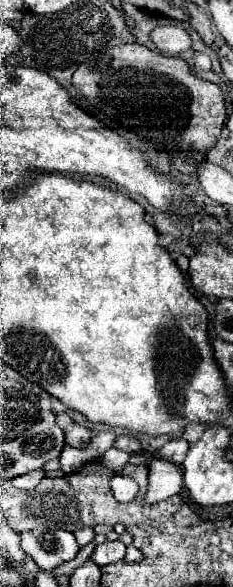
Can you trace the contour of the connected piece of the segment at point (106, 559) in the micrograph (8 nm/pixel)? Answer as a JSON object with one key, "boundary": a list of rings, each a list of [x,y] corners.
{"boundary":[[[105,542],[105,544],[97,544],[93,554],[91,554],[91,560],[97,564],[97,566],[107,566],[111,562],[117,562],[117,560],[123,560],[125,558],[125,544],[123,542]]]}

